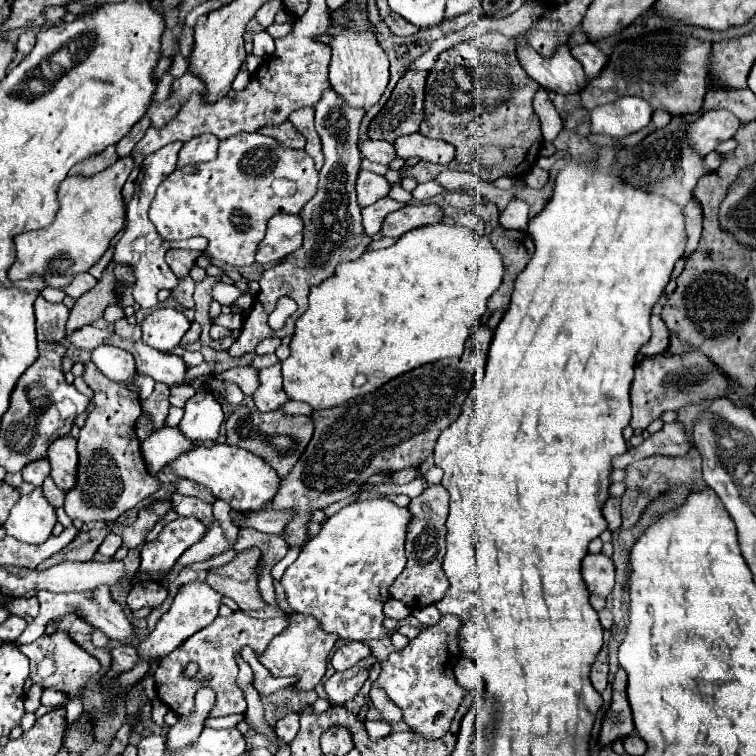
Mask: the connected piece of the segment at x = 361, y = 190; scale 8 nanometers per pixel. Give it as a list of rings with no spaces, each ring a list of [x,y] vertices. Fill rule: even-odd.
[[[359,170],[357,176],[357,198],[359,204],[365,208],[373,202],[377,202],[379,198],[387,196],[391,190],[391,184],[387,182],[387,178],[375,174],[375,172],[367,172],[367,170]]]

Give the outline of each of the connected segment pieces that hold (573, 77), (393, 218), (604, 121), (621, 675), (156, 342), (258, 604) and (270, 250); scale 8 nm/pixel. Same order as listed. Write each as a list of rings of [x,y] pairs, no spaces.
[[[525,34],[515,36],[513,42],[517,44],[517,56],[521,66],[533,80],[537,80],[549,92],[575,94],[587,86],[589,80],[583,72],[583,66],[569,54],[567,44],[559,46],[555,56],[541,58],[535,50],[529,48]]]
[[[417,204],[417,206],[405,206],[401,212],[391,212],[383,220],[381,234],[389,238],[401,238],[405,232],[437,224],[443,218],[443,210],[437,204]]]
[[[623,96],[615,104],[605,104],[593,108],[591,112],[591,132],[609,134],[615,138],[629,136],[643,130],[651,122],[653,108],[647,100],[637,96]]]
[[[619,668],[617,676],[613,680],[613,702],[605,714],[601,734],[599,734],[601,746],[609,746],[615,738],[629,736],[635,730],[625,688],[627,688],[627,672],[623,668]]]
[[[157,308],[141,322],[141,340],[161,352],[171,352],[181,342],[189,326],[191,324],[183,312],[175,308]]]
[[[247,548],[239,552],[231,562],[217,568],[209,568],[205,580],[215,592],[233,598],[241,610],[259,610],[267,606],[261,600],[257,578],[253,574],[259,558],[261,558],[259,548]]]
[[[273,216],[267,224],[265,238],[259,242],[255,262],[277,264],[283,256],[295,252],[301,244],[303,222],[297,216]]]

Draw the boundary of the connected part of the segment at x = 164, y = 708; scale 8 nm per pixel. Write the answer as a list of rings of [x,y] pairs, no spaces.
[[[158,697],[154,698],[151,701],[151,716],[152,720],[161,727],[168,727],[169,726],[164,721],[164,716],[169,711],[169,707]]]

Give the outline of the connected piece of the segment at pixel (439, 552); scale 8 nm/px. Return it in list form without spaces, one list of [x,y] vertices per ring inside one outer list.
[[[441,484],[427,486],[417,498],[411,500],[409,510],[413,512],[413,520],[409,524],[407,544],[405,544],[407,564],[391,584],[389,592],[395,600],[407,602],[411,610],[417,610],[439,602],[443,598],[443,592],[447,592],[447,578],[443,576],[443,568],[441,568],[443,552],[445,552],[445,520],[449,514],[447,490]]]

